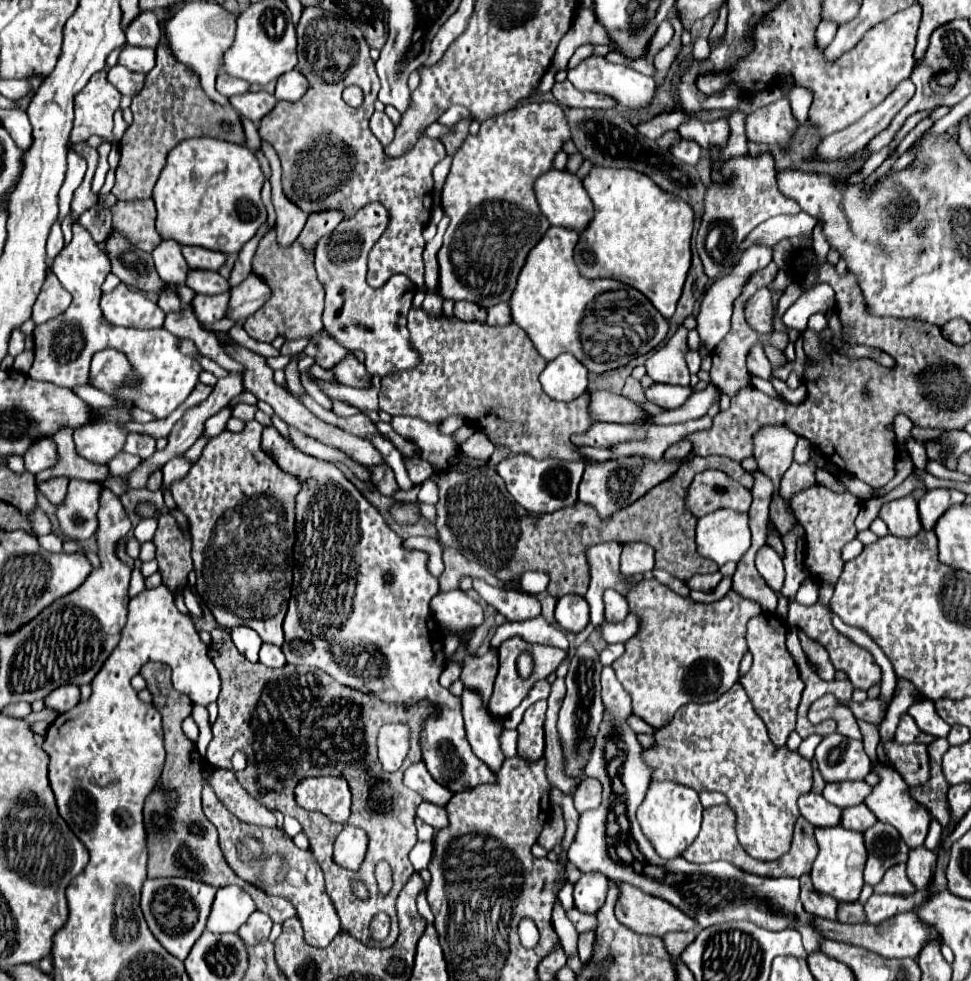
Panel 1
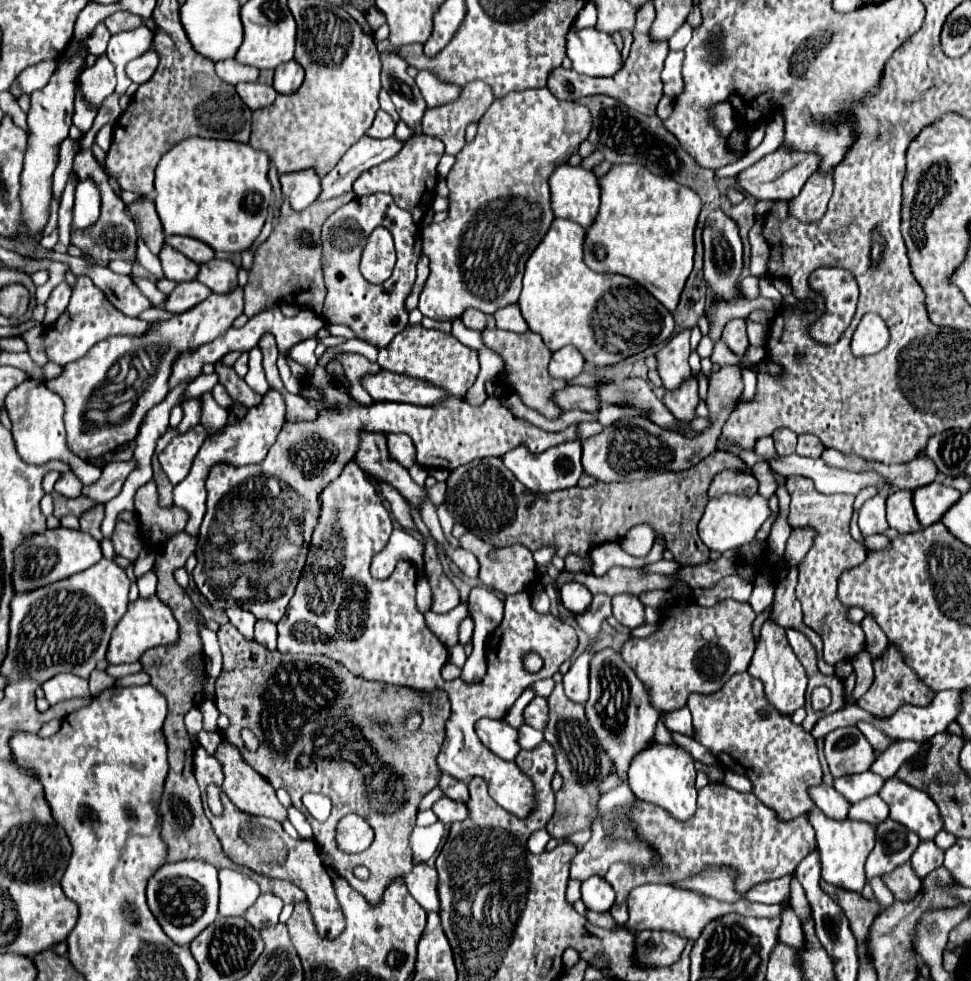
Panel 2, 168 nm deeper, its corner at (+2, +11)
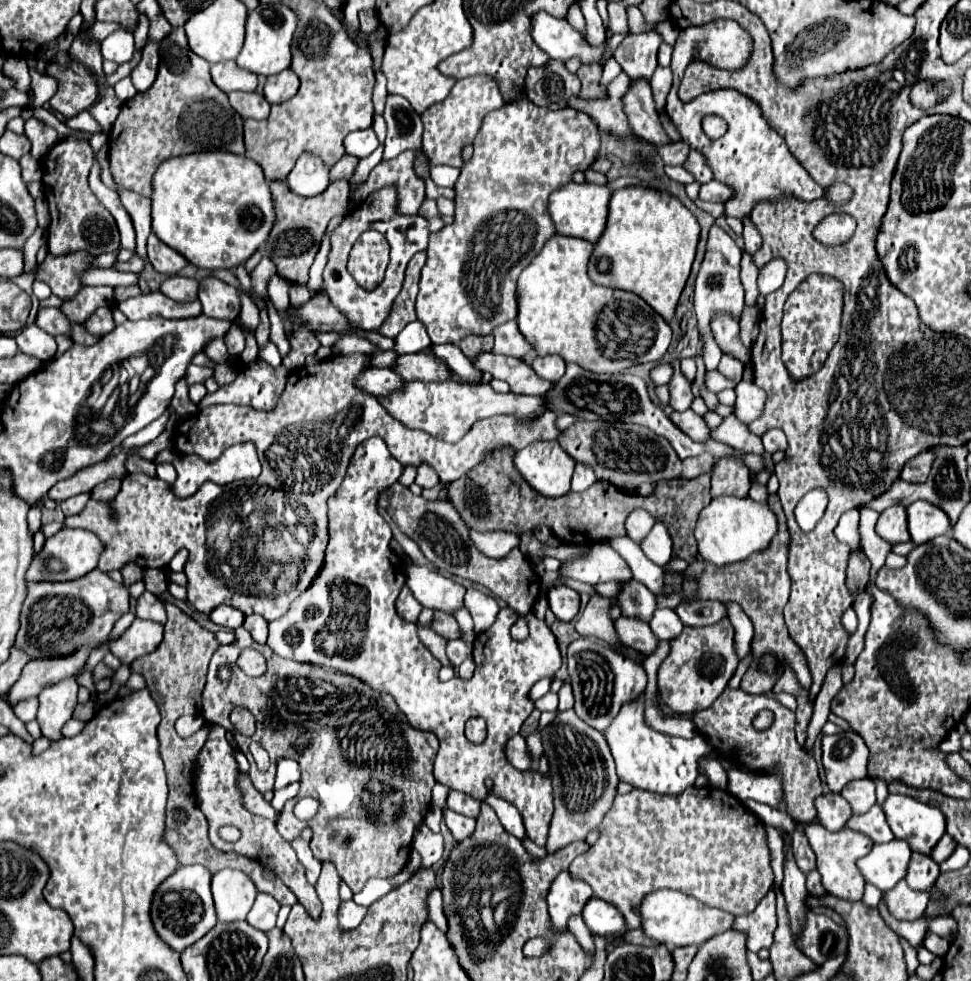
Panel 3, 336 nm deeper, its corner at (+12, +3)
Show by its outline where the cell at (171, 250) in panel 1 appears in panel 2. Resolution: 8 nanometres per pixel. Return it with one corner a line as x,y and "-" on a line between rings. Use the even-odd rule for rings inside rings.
163,245
161,253
159,253
161,265
163,265
163,273
167,279
175,281
175,283
183,283
183,281
193,281
199,273
199,265
193,263
191,259
185,259
183,253
173,251
173,247

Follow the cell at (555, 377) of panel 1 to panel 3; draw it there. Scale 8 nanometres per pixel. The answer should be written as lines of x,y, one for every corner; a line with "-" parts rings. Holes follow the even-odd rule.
547,355
547,357
535,357
531,363
535,373
545,381
559,381
565,375
565,361
559,355

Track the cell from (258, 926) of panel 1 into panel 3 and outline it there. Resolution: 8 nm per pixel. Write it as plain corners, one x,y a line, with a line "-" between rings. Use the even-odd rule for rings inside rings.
259,893
249,915
247,915
247,923
259,931
271,931
275,927
275,919
277,919
277,911
279,911
279,903
265,893

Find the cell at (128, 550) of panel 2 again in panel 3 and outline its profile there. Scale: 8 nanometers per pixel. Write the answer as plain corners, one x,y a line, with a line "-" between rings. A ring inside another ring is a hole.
107,479
101,485
97,485
91,495
95,501
103,501
103,499
113,499
121,489
121,481
119,479

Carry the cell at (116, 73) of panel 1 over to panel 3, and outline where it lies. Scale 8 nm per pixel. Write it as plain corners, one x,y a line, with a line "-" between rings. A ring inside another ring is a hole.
149,41
143,49
141,61
137,63
137,67
133,67
131,71
131,81
133,87
137,91
147,91
153,85
153,79
157,75
157,65
159,65
159,51
157,51
157,43

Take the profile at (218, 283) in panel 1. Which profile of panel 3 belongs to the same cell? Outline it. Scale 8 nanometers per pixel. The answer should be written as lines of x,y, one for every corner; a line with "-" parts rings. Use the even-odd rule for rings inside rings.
207,275
199,281
197,297
203,305
203,313
209,317
215,317
215,319
231,319
233,321
241,309
235,287
227,285
225,281
221,281
213,275

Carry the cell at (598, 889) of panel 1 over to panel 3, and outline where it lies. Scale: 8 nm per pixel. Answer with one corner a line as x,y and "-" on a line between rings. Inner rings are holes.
591,897
585,903
581,915
583,915
585,925
593,933
597,933
605,939
611,937
611,935
623,935
627,931
623,915
613,905
609,905
607,901
603,901
599,897

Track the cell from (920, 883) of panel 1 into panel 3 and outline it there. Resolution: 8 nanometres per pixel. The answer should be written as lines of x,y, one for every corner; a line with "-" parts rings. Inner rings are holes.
923,853
911,855
907,875
905,875
905,881
911,889
929,891
929,887
937,879
937,875
939,875
939,865
929,855
923,855

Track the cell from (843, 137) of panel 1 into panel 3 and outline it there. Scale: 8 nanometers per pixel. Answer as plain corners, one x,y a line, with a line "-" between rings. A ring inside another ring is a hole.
709,181
709,183
701,185
701,191
699,191
699,199
713,201
713,203
727,203
733,195
735,195
735,191
731,187
717,183
717,181

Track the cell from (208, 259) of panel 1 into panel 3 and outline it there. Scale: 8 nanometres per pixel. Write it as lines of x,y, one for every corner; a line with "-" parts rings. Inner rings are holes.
153,233
147,239
147,257
149,257
151,265
163,275
175,275
187,265
185,257
181,257
175,249
169,249

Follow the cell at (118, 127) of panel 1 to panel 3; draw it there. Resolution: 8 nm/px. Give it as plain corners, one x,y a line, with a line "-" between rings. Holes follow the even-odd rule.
125,29
113,31
101,43
101,55
103,55
103,59
115,61
119,65
125,63
125,61
129,61
133,57
133,49
135,49
133,33
131,31
125,31

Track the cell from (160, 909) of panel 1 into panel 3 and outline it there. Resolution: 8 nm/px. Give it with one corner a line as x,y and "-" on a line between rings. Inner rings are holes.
181,865
173,875
169,875
153,893
151,921
157,935
173,949
183,951
195,941
199,941
217,923
213,897
211,897
211,873
201,865

